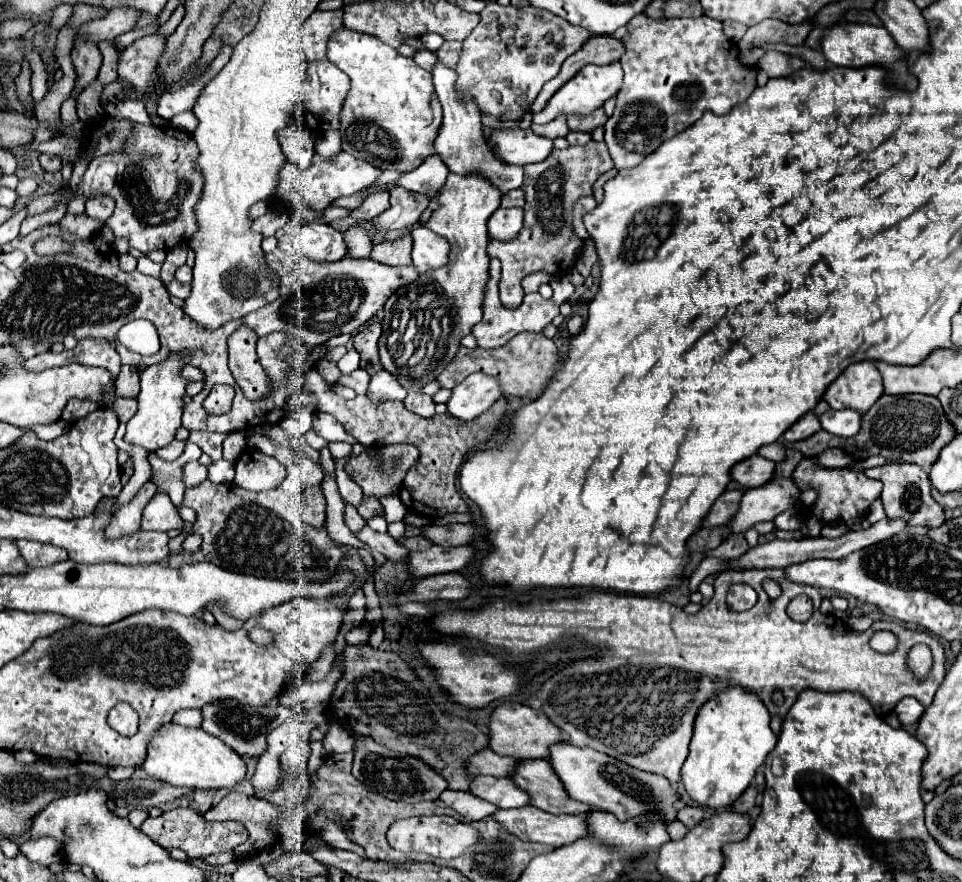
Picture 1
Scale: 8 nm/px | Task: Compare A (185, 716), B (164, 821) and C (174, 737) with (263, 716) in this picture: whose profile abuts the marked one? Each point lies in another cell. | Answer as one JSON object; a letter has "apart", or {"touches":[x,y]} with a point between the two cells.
{"A":{"touches":[201,717]},"B":"apart","C":{"touches":[221,741]}}

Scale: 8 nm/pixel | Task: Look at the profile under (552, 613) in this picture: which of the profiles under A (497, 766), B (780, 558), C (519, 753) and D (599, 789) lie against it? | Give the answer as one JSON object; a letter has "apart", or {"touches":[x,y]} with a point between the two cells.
{"A":"apart","B":{"touches":[759,568]},"C":{"touches":[553,723]},"D":{"touches":[618,759]}}

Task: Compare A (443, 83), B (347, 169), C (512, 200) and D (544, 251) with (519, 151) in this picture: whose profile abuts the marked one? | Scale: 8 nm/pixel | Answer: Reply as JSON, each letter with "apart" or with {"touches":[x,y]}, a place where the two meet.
{"A":{"touches":[506,162]},"B":"apart","C":"apart","D":{"touches":[541,160]}}

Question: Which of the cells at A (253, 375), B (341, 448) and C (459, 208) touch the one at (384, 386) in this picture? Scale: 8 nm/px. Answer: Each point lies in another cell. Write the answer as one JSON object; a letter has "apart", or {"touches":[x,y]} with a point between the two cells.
{"A":"apart","B":"apart","C":{"touches":[398,380]}}

